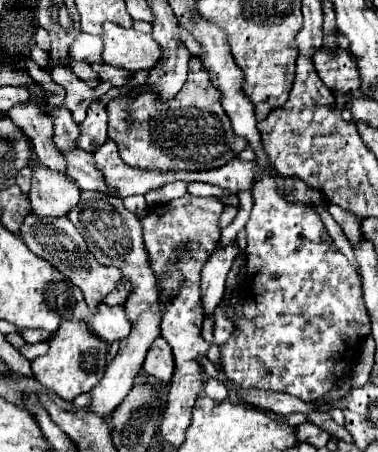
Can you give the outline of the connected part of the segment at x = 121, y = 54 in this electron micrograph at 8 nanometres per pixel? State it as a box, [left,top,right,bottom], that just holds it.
[104,22,162,72]

